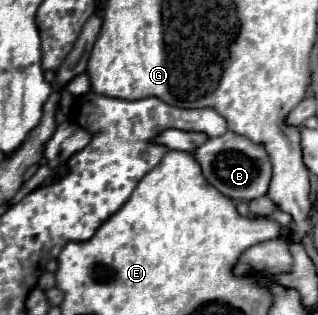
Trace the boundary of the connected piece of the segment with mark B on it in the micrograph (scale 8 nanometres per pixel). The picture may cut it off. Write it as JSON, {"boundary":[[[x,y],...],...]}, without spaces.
{"boundary":[[[227,131],[221,137],[209,139],[201,149],[197,149],[195,157],[201,163],[201,169],[207,181],[235,201],[251,201],[251,199],[263,197],[269,189],[271,159],[269,159],[269,153],[265,151],[265,145],[261,143],[253,143],[247,137]]]}

